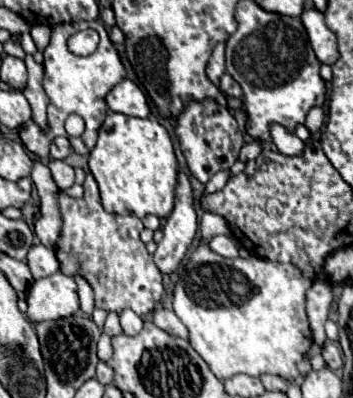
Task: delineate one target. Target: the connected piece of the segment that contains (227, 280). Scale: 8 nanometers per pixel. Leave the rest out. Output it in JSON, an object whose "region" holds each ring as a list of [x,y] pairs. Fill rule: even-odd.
{"region":[[[205,213],[201,217],[201,241],[191,257],[179,267],[179,281],[173,293],[173,309],[189,329],[189,343],[221,381],[239,373],[251,377],[271,373],[283,379],[295,379],[299,377],[297,363],[313,345],[313,335],[305,313],[305,293],[311,287],[311,281],[305,279],[301,271],[297,271],[297,267],[291,263],[275,263],[261,257],[227,259],[213,253],[209,249],[209,227],[221,229],[221,225],[227,225],[223,217]]]}

